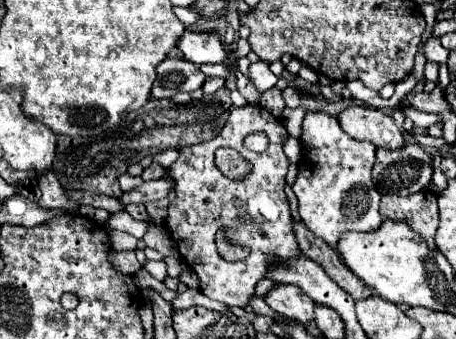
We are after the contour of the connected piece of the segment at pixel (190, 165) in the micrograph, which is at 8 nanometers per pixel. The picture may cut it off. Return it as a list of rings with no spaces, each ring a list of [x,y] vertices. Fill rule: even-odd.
[[[259,105],[231,107],[223,131],[213,141],[181,147],[177,161],[169,167],[169,175],[177,183],[177,197],[169,205],[165,227],[177,243],[187,267],[199,275],[201,291],[209,299],[225,305],[247,307],[249,299],[255,295],[255,283],[265,277],[271,261],[289,261],[299,255],[299,245],[295,245],[291,229],[289,203],[283,193],[289,167],[289,159],[285,157],[281,145],[285,139],[287,129],[267,109]],[[255,131],[263,131],[269,137],[269,147],[263,153],[253,153],[243,145],[243,139]],[[217,147],[235,147],[249,163],[249,173],[243,179],[225,177],[213,163]],[[219,229],[225,231],[225,239],[231,245],[249,247],[249,259],[239,263],[223,261],[215,247],[215,233]]]

